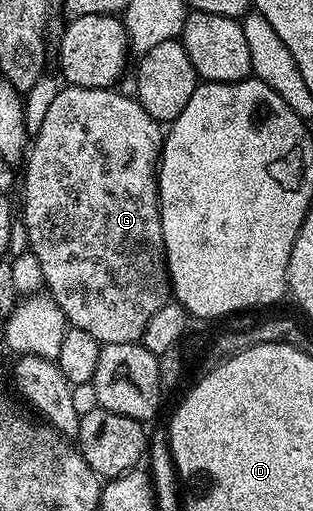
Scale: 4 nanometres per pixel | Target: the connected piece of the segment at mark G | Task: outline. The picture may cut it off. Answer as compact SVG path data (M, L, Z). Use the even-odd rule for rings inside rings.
M67 85L56 90L49 109L41 121L41 129L33 136L29 154L25 159L27 172L23 175L23 227L27 230L30 250L41 263L41 273L46 290L55 298L63 311L63 318L77 329L83 329L100 345L105 343L137 343L142 340L149 317L157 313L169 301L169 280L167 278L167 257L163 254L163 230L159 212L159 177L157 168L163 149L164 132L161 125L139 104L138 98L122 95L119 89L89 89L83 86Z

